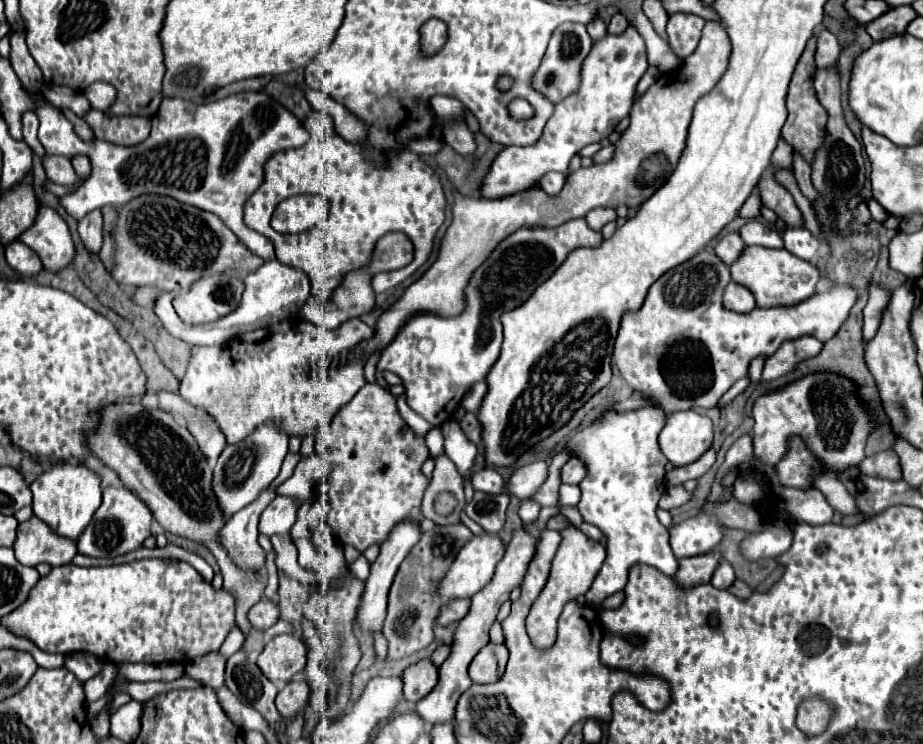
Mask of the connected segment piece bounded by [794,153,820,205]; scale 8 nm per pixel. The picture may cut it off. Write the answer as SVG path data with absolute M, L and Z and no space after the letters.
M794 153L794 177L796 177L796 181L798 181L798 187L800 187L802 195L804 195L812 205L816 205L818 199L820 199L820 193L814 189L814 185L812 185L812 181L810 181L810 165L808 165L804 159L800 159L798 153Z

